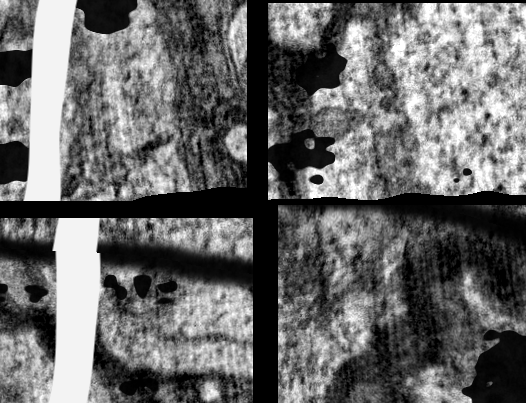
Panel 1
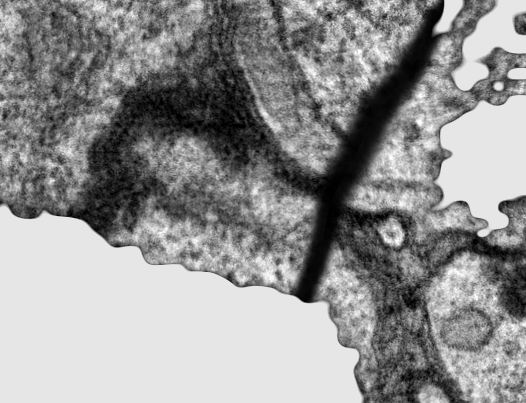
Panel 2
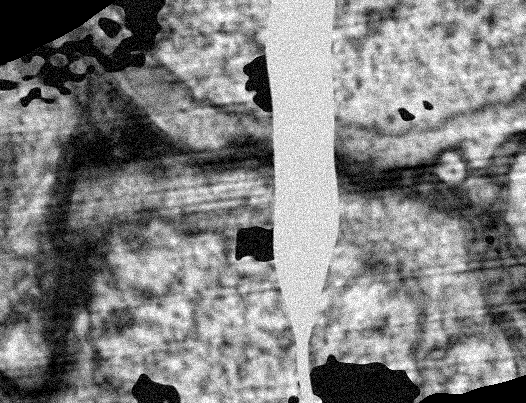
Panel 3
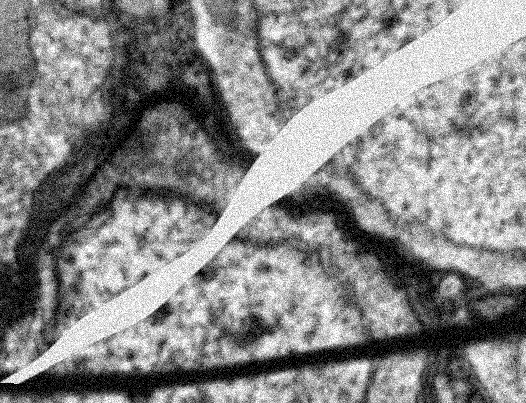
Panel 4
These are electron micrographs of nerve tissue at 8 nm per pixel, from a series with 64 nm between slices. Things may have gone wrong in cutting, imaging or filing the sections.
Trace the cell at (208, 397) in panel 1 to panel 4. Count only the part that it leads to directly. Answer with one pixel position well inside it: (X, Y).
(453, 284)

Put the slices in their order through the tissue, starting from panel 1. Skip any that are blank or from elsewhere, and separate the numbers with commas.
1, 2, 3, 4

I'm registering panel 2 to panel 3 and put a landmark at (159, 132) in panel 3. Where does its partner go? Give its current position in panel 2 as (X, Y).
(257, 120)

